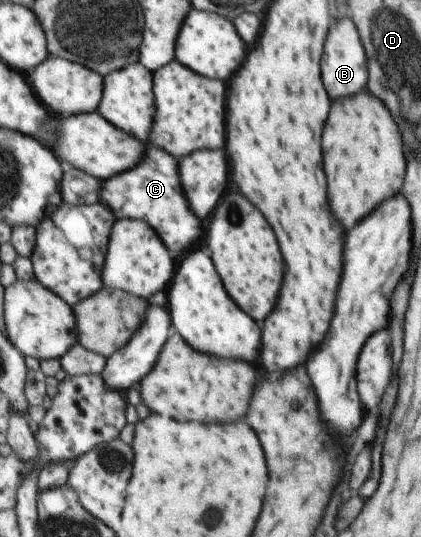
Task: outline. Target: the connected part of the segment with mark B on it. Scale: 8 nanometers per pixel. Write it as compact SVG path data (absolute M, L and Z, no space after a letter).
M349 18L339 20L327 34L323 58L321 58L321 76L323 76L323 86L329 94L331 100L335 98L345 98L345 96L355 96L366 90L368 84L368 67L366 53L363 49L359 34L355 24Z

